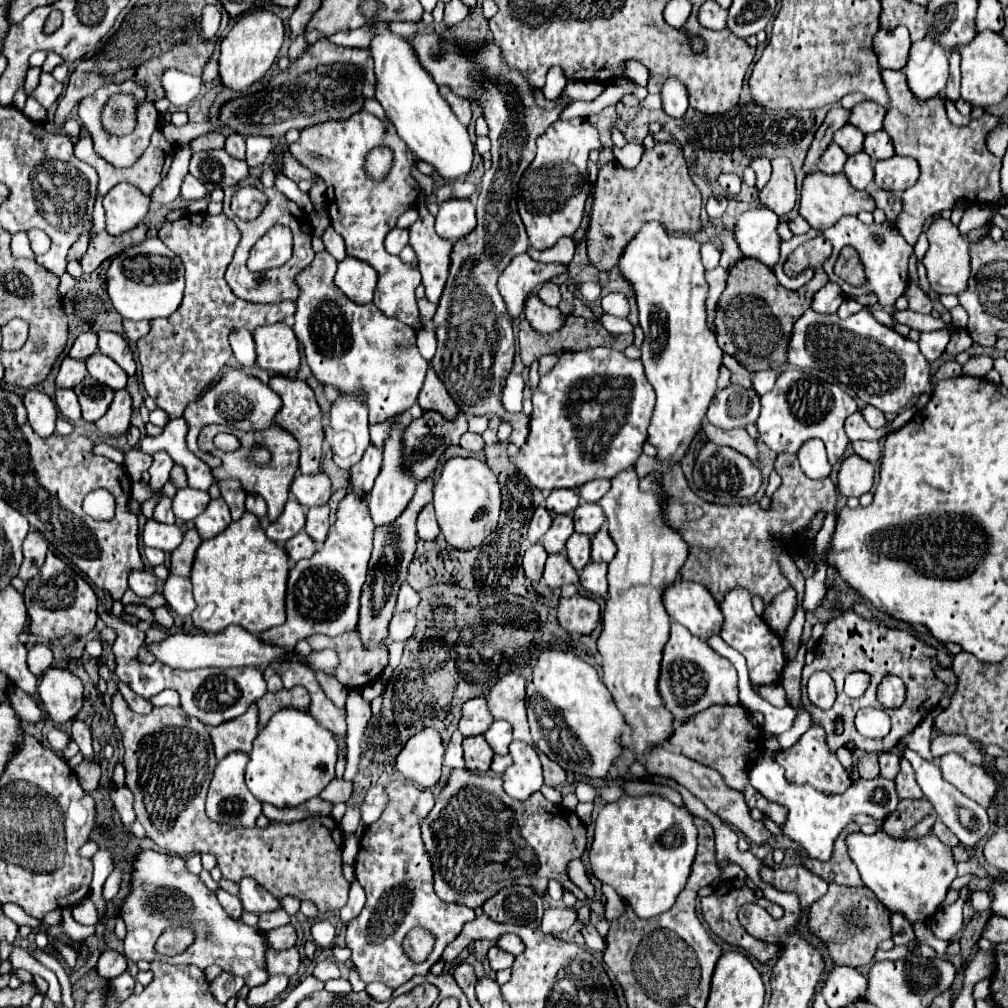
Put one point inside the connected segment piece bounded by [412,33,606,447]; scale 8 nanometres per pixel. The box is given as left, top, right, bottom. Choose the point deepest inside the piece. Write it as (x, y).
(475, 351)

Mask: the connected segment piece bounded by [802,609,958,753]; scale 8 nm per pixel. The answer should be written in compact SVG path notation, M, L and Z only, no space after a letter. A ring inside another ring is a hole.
M848 609L840 617L834 617L828 621L824 635L814 645L814 663L805 665L802 671L802 703L808 709L814 725L820 725L826 731L826 739L830 739L828 747L832 753L836 753L846 741L854 741L854 745L860 751L868 751L868 753L890 751L898 743L900 737L908 735L920 721L924 721L928 711L932 711L944 695L952 697L956 693L956 687L958 687L958 679L952 671L952 657L946 651L942 651L942 647L932 647L932 645L922 643L908 629L890 629L890 627L866 621L854 609ZM816 671L828 671L836 683L838 697L836 697L836 703L830 707L830 711L818 711L808 701L806 685L810 675ZM852 671L866 671L872 675L870 687L866 689L860 699L852 699L852 697L844 695L844 689L842 689L844 677ZM886 675L898 675L904 681L904 685L908 689L904 705L894 707L894 709L886 709L886 707L878 705L876 687L882 683L882 679ZM928 703L930 703L930 707L928 707ZM862 707L880 707L890 715L892 731L884 739L860 737L860 733L854 727L854 715ZM836 717L842 717L846 721L846 729L842 735L834 733L834 719Z

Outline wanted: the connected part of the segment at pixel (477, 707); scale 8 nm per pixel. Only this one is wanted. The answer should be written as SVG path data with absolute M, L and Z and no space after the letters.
M474 697L464 703L462 707L462 719L460 719L460 731L464 737L470 735L484 735L488 727L492 725L492 715L486 707L484 697Z

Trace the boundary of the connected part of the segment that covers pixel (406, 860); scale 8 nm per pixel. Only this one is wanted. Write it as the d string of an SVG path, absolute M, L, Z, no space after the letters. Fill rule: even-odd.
M396 781L390 783L386 787L386 791L390 797L388 807L384 809L384 813L378 821L374 821L372 825L368 825L364 829L364 835L360 839L360 851L358 851L358 857L354 863L354 873L356 873L358 883L366 891L366 905L364 905L362 913L354 921L348 923L346 947L352 951L352 955L350 955L352 967L356 967L356 973L360 975L360 979L364 983L380 981L380 983L396 989L396 987L404 985L406 981L410 981L414 975L428 975L430 967L440 959L446 945L452 943L458 937L458 933L462 931L462 925L472 921L476 915L474 915L474 909L470 909L470 907L456 905L456 903L444 903L432 889L432 867L430 867L430 859L428 859L428 853L426 853L422 837L420 837L420 821L426 819L426 815L434 807L434 795L428 789L418 789L414 785L396 783ZM416 925L422 925L424 929L428 929L430 933L436 935L434 951L420 965L412 963L402 953L402 939Z

